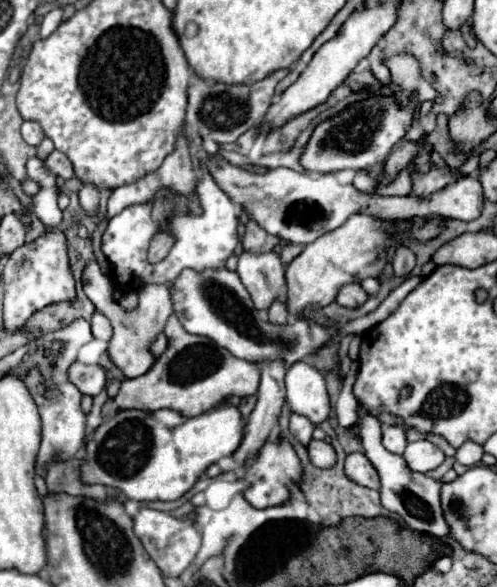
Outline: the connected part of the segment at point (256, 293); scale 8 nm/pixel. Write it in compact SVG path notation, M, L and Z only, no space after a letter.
M243 252L239 256L237 274L245 284L247 292L257 310L269 308L273 300L285 300L285 268L275 252L253 256Z

